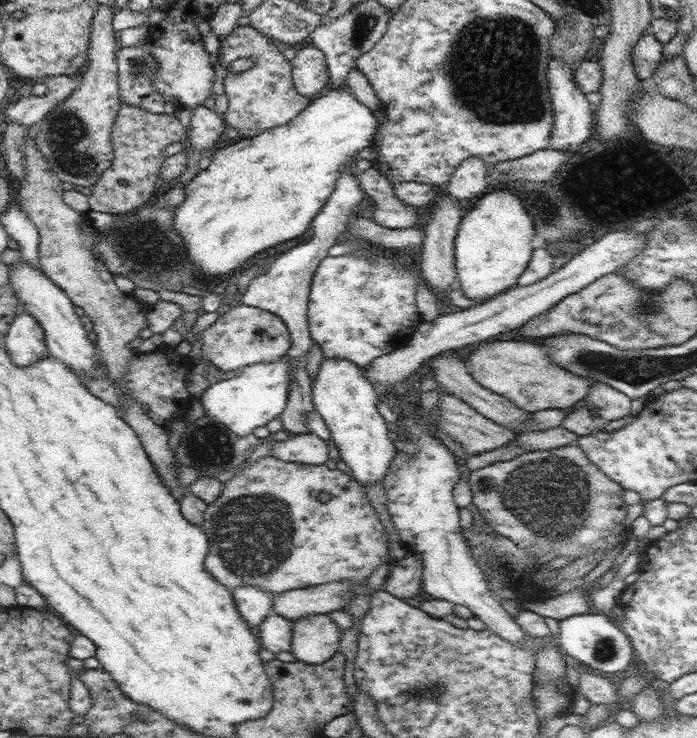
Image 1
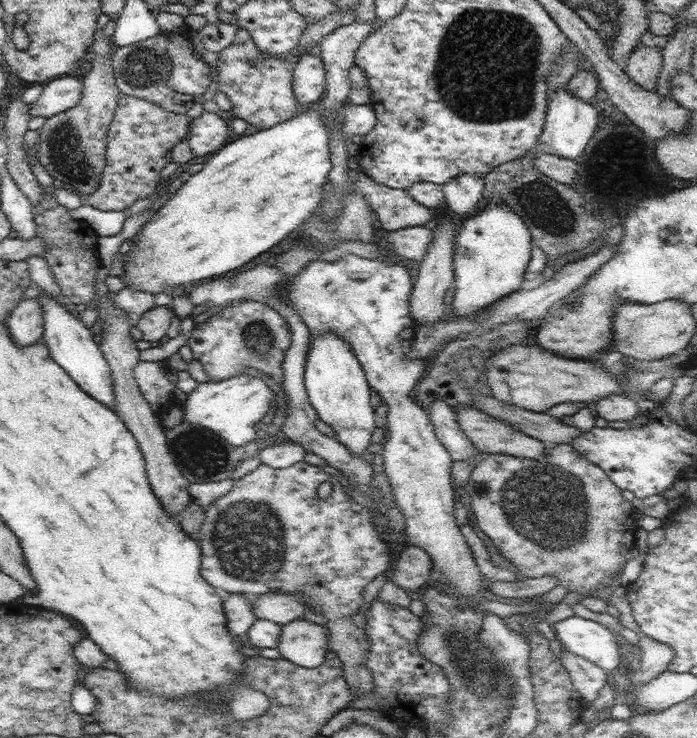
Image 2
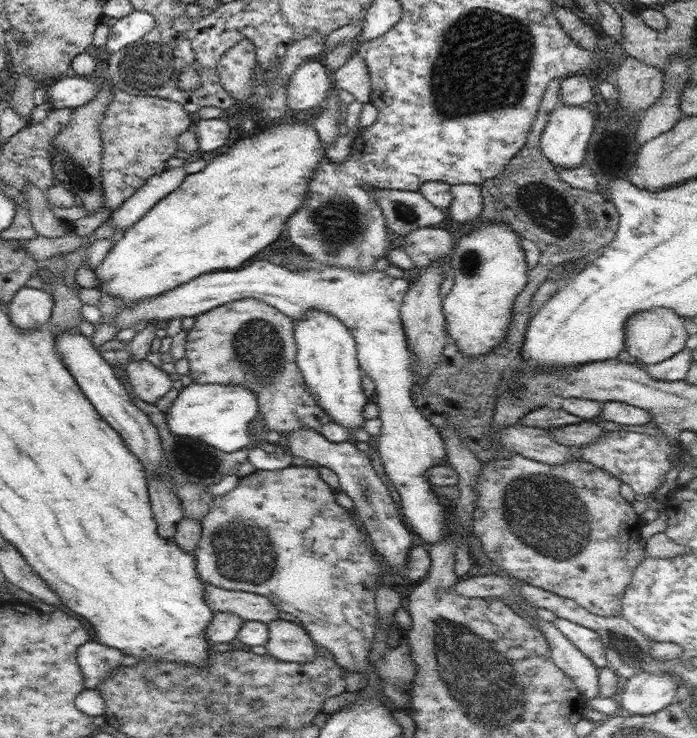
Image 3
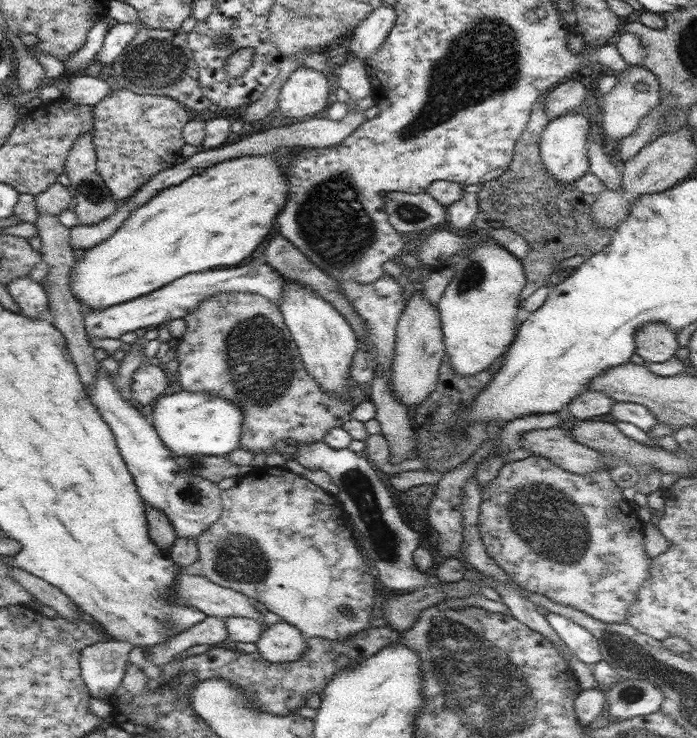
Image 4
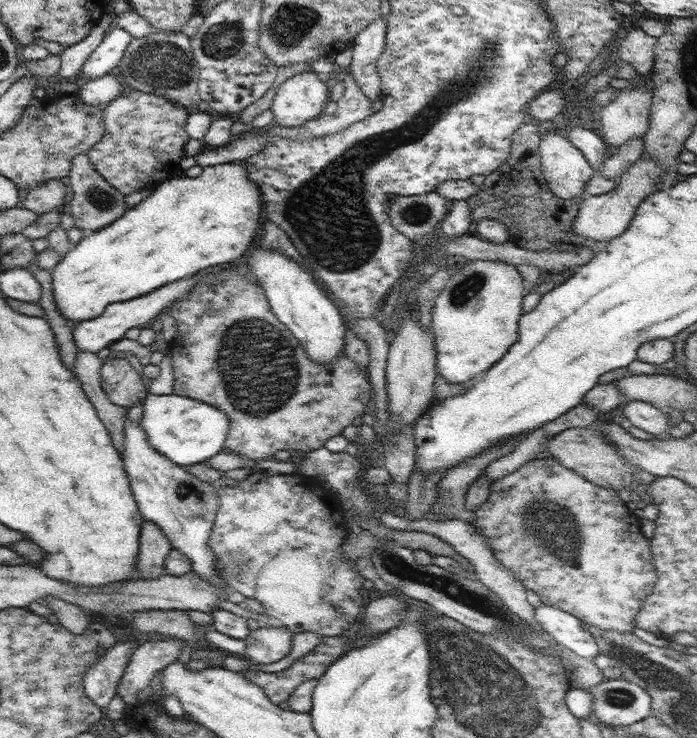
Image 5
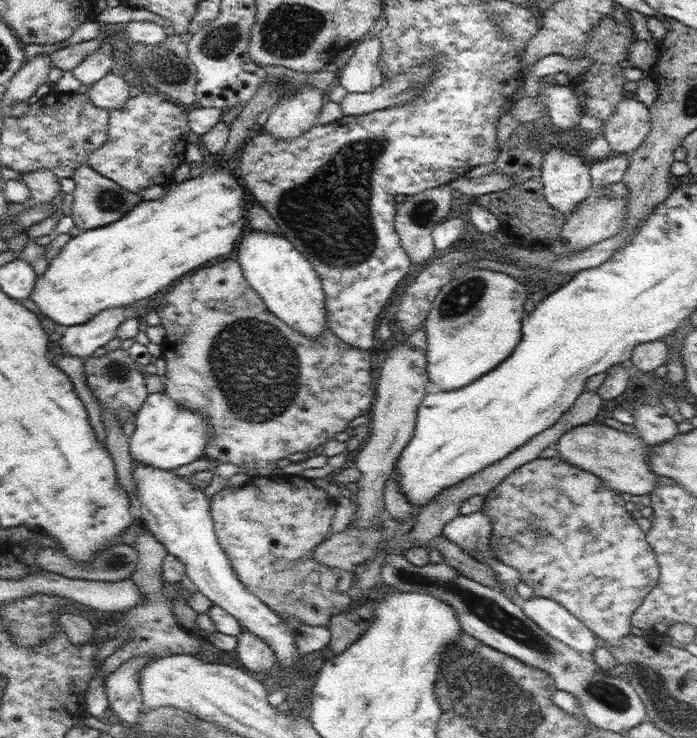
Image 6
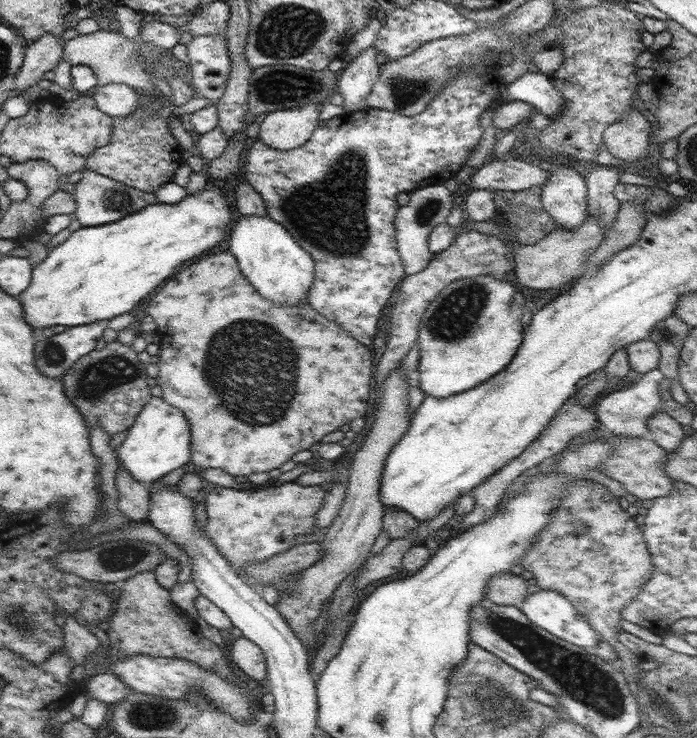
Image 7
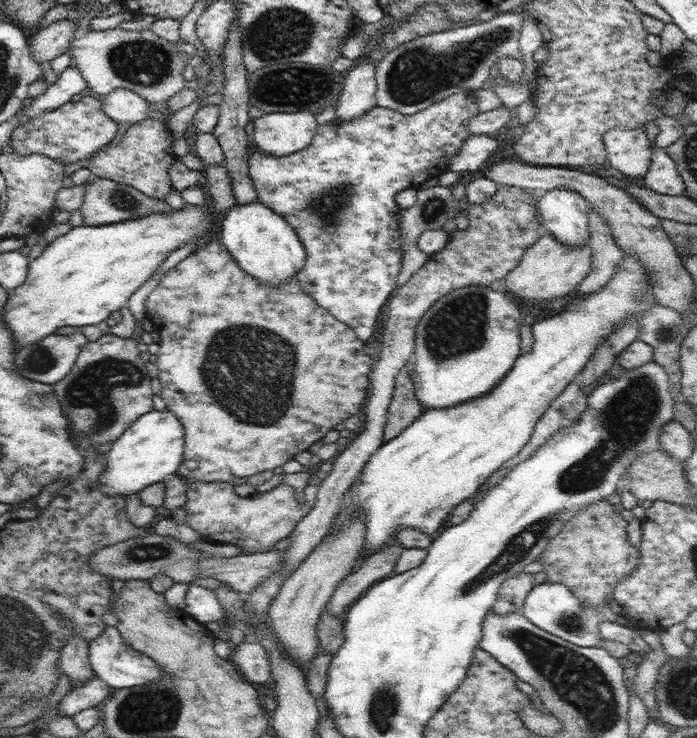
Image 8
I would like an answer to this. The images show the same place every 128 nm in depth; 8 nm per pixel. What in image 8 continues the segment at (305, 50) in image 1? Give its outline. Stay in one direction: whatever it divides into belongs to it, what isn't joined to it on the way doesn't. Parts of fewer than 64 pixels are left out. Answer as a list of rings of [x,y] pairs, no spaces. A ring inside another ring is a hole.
[[[274,112],[252,120],[250,136],[261,152],[282,157],[307,148],[318,124],[310,112]]]

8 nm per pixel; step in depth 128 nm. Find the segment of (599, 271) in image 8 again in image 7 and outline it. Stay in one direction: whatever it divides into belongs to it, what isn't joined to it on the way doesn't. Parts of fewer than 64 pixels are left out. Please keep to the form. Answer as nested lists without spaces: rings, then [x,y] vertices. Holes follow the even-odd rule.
[[[598,166],[585,178],[588,188],[587,211],[599,221],[601,228],[605,229],[606,236],[618,216],[620,202],[614,196],[613,190],[620,182],[620,170]]]

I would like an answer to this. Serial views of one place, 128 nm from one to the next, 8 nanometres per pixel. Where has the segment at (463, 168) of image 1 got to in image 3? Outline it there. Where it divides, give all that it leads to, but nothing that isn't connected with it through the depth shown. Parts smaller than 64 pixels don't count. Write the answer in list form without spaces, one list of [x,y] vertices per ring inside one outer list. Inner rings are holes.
[[[454,184],[451,185],[452,202],[446,212],[456,222],[466,222],[476,218],[482,212],[483,196],[481,185],[478,184]]]

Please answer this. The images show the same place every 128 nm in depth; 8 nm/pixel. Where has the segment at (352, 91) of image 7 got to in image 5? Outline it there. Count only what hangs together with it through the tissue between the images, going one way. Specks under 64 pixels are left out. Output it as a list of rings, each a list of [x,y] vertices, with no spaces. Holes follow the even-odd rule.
[[[379,17],[355,36],[351,46],[353,54],[349,74],[361,93],[377,104],[381,97],[381,82],[376,62],[385,49],[387,26],[387,20]]]

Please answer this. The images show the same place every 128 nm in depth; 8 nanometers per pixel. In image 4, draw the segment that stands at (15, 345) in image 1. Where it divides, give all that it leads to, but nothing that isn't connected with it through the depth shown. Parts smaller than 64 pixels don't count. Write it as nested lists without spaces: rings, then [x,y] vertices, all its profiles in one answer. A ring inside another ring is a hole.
[[[29,274],[11,280],[7,289],[20,307],[22,316],[31,319],[47,316],[49,310],[47,291],[42,284],[32,280]]]

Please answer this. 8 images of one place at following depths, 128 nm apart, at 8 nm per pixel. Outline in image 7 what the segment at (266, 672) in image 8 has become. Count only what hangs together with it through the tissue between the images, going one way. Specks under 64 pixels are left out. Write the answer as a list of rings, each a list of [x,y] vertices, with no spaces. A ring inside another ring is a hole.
[[[237,638],[231,644],[229,656],[236,662],[238,668],[254,680],[264,680],[267,677],[267,666],[261,647],[246,638]]]

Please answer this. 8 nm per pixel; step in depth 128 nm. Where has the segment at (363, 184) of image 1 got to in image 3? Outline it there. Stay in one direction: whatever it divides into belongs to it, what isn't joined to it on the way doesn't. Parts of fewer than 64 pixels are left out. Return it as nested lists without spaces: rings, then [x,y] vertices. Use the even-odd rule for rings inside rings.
[[[376,188],[374,200],[380,205],[387,228],[406,236],[444,220],[443,209],[434,206],[420,191]]]

